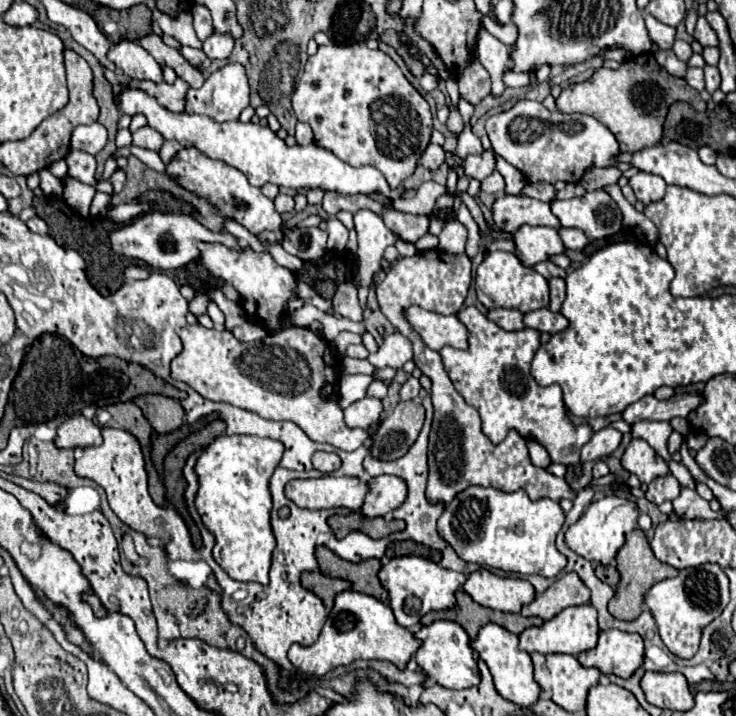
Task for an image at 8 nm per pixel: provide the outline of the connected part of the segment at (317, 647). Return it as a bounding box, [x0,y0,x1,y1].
[288,591,420,677]

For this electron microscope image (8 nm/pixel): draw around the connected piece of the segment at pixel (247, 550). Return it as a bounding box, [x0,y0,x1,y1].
[196,435,284,585]

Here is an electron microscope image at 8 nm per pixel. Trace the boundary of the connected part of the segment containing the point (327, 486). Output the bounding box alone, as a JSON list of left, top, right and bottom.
[284,477,368,511]

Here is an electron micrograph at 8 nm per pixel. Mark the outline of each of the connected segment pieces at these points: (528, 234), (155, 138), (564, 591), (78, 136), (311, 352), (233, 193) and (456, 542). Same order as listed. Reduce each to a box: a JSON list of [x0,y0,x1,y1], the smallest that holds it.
[[514,225,564,267],[132,127,164,151],[520,573,590,619],[72,123,106,155],[170,325,368,451],[164,147,282,235],[438,487,566,577]]

